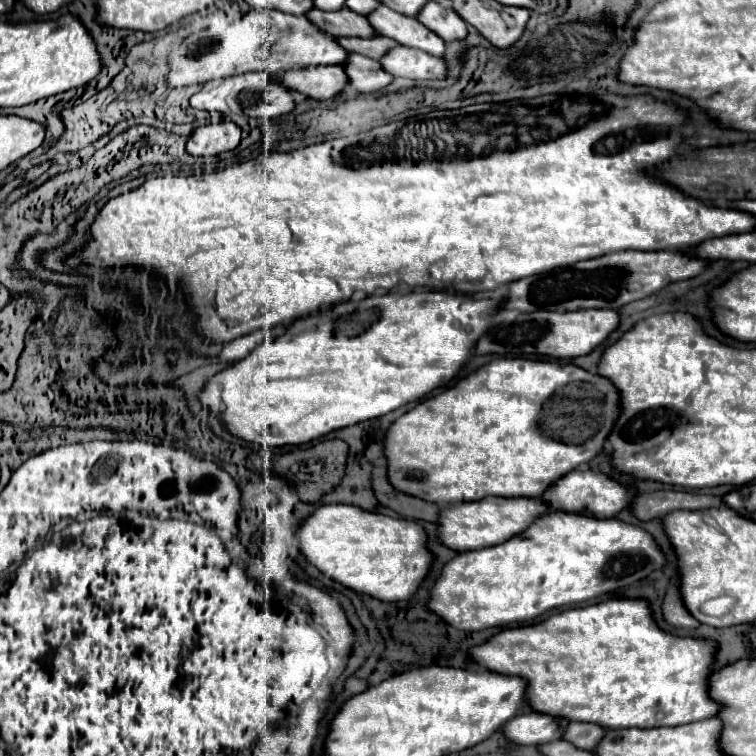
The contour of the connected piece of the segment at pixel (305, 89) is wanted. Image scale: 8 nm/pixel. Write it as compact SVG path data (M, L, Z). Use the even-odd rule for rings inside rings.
M317 65L285 71L281 83L291 91L299 91L317 101L325 101L339 95L349 79L343 65Z

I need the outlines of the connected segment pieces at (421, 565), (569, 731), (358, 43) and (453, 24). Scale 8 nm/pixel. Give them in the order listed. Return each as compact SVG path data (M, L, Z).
M333 503L333 505L319 505L313 515L305 519L305 523L295 531L295 541L299 549L305 553L305 557L325 575L329 575L333 581L339 581L341 585L355 589L357 593L367 593L371 597L377 597L381 601L405 601L413 597L421 583L429 575L429 567L435 561L435 555L427 549L427 531L417 523L401 517L389 517L383 513L367 511L355 505L345 503Z
M575 721L565 727L563 739L571 741L573 745L581 749L595 749L605 735L607 735L607 729L597 723L577 723Z
M341 37L337 39L349 53L359 53L365 55L369 59L377 59L381 61L381 57L385 57L393 47L397 47L399 43L389 39L389 37L373 37L373 39L361 39L361 37Z
M429 1L423 11L417 15L421 23L437 33L443 41L463 41L467 37L467 23L453 11L449 3L433 3Z

